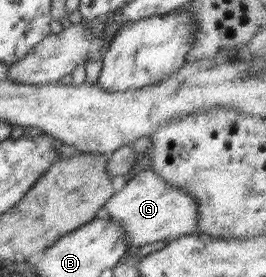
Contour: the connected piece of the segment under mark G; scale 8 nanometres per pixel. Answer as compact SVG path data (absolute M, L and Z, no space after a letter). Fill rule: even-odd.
M142 170L128 179L124 188L103 205L109 217L124 228L126 245L140 248L158 241L176 240L196 234L198 227L197 201L184 190L166 183L154 170Z

